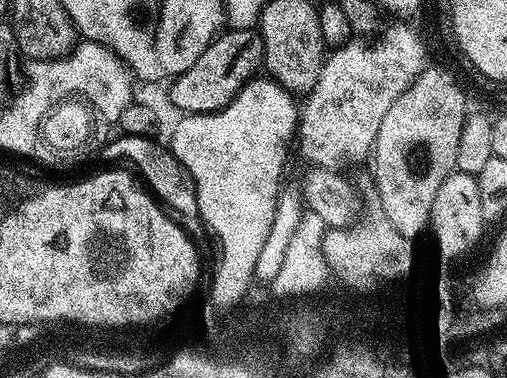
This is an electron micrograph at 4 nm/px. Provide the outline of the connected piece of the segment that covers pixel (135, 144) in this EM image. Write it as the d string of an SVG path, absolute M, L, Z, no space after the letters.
M120 135L118 139L119 140L112 139L110 143L102 149L101 153L103 153L104 158L107 160L127 159L129 163L135 164L136 169L134 168L134 171L141 177L142 183L146 185L162 203L164 200L164 202L176 212L174 215L181 221L184 229L202 229L204 227L203 215L199 212L195 183L187 172L187 168L175 157L170 147L163 145L162 148L161 145L154 144L154 139L145 136Z

